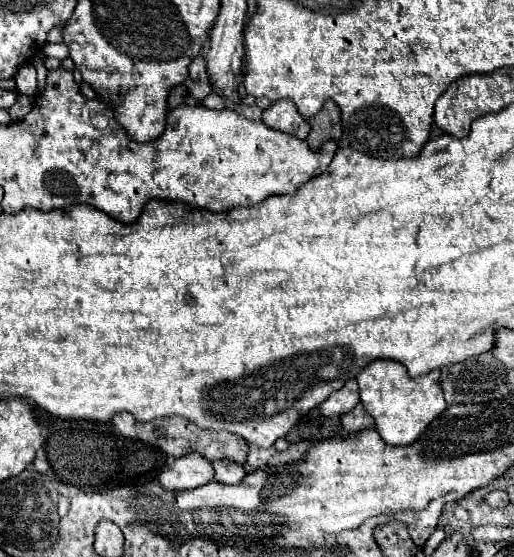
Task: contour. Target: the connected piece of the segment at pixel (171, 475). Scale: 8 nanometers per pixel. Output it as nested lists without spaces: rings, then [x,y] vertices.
[[[198,453],[182,455],[172,459],[164,471],[158,473],[158,481],[162,487],[170,491],[196,489],[214,479],[214,465],[208,459],[202,459]]]

